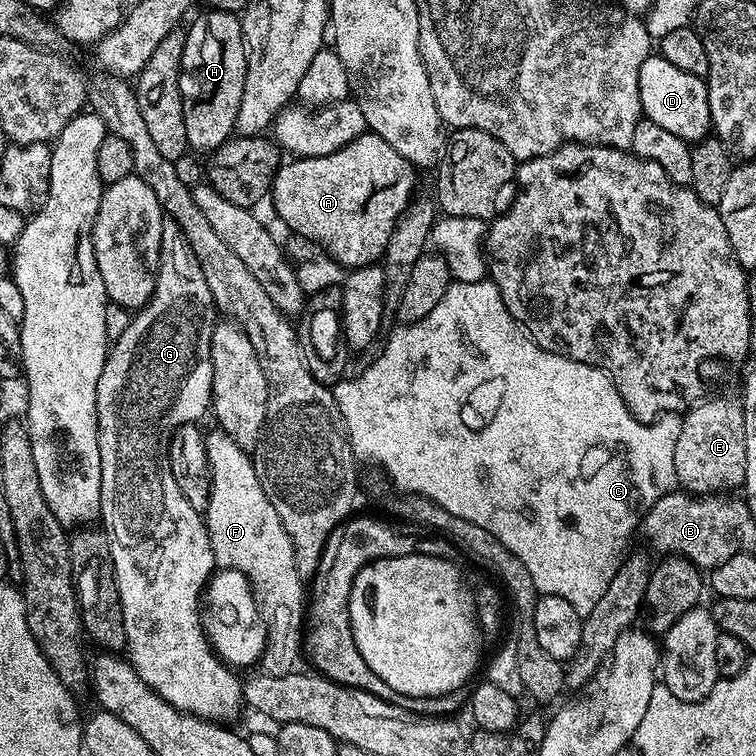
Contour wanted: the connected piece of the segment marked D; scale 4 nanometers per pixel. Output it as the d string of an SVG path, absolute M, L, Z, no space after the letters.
M653 54L642 62L642 70L638 70L638 94L641 113L650 122L658 122L658 126L670 130L670 134L678 134L678 138L689 142L702 140L709 135L712 119L708 85L701 77L686 74L686 70L670 66L664 56Z

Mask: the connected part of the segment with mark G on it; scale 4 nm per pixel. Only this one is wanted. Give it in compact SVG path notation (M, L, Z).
M165 219L164 225L162 226L162 242L160 243L160 265L158 266L158 274L156 275L156 285L154 286L154 294L144 304L144 307L139 309L129 319L126 330L122 330L122 334L119 338L108 349L108 356L104 360L102 366L102 378L98 378L98 390L96 391L96 417L98 418L98 446L100 447L100 462L101 462L101 478L102 484L100 486L100 515L99 519L104 520L102 525L103 531L106 533L109 539L109 554L112 556L113 562L113 573L116 576L117 592L120 595L120 602L122 608L122 618L125 620L125 630L127 638L126 656L132 665L132 669L137 672L142 682L146 682L146 686L150 686L160 695L163 700L170 706L174 706L180 712L189 712L191 716L199 716L202 720L210 720L213 722L232 722L232 720L241 715L242 712L242 684L238 679L236 681L237 674L228 664L224 662L213 651L212 645L209 643L208 636L204 632L204 624L201 620L202 615L202 593L205 591L206 585L211 580L214 573L214 569L217 567L216 559L212 553L212 547L210 546L210 538L208 537L208 526L204 523L203 515L197 509L190 506L190 502L186 502L186 498L182 494L182 490L178 490L178 482L174 482L174 476L172 474L172 467L168 465L168 441L172 439L172 435L180 428L183 424L194 424L203 421L203 416L209 415L212 406L212 363L210 362L210 338L212 337L212 329L218 320L218 309L212 302L212 295L210 294L210 286L206 286L206 278L202 275L202 266L198 266L198 258L192 256L190 246L186 242L186 238L180 232L180 227L170 219Z

